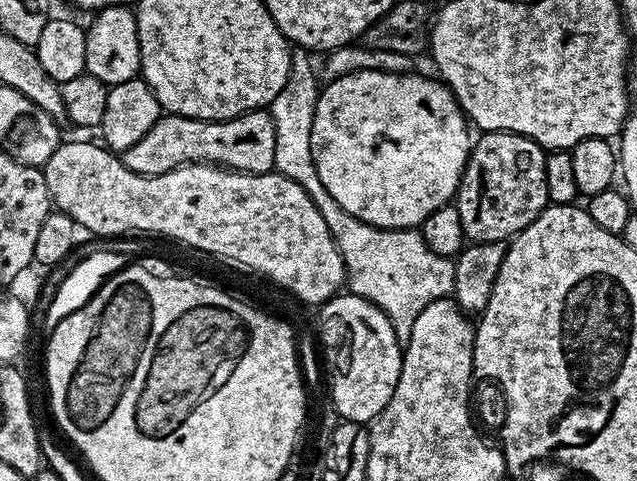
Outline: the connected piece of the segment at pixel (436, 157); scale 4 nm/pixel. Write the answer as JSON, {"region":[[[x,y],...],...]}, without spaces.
{"region":[[[356,71],[326,82],[317,96],[315,121],[311,121],[311,157],[315,157],[315,169],[319,173],[319,181],[323,181],[323,189],[327,189],[327,193],[331,193],[335,201],[339,201],[339,205],[347,214],[372,227],[386,227],[396,231],[420,228],[423,220],[431,217],[435,209],[446,206],[456,196],[457,186],[463,177],[463,169],[469,160],[471,127],[466,120],[465,112],[457,104],[457,98],[444,82],[417,74],[400,75],[390,71]]]}

